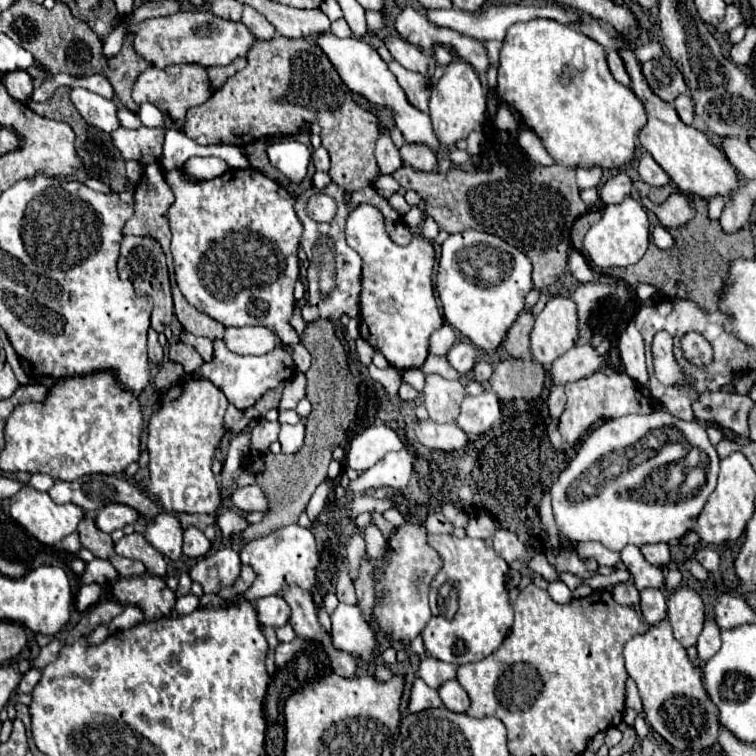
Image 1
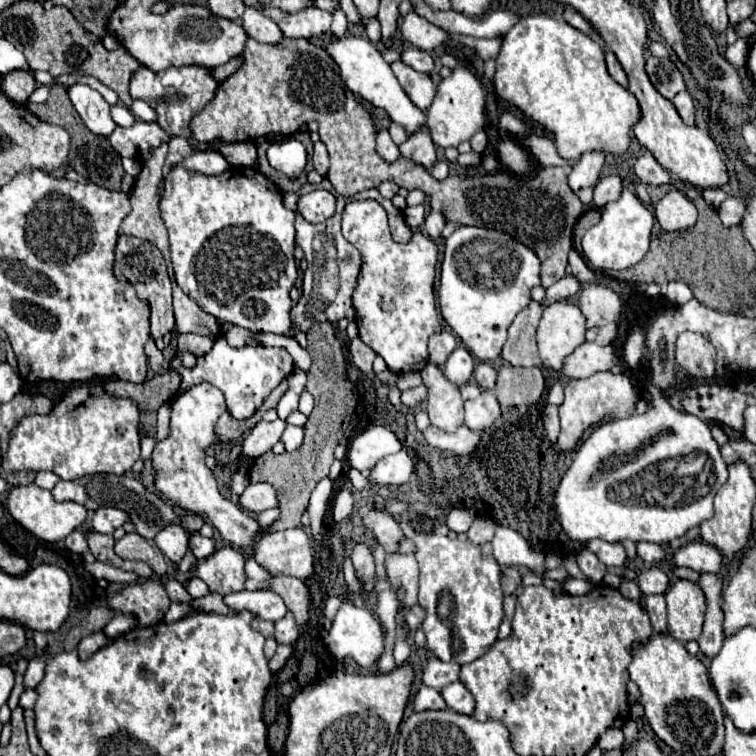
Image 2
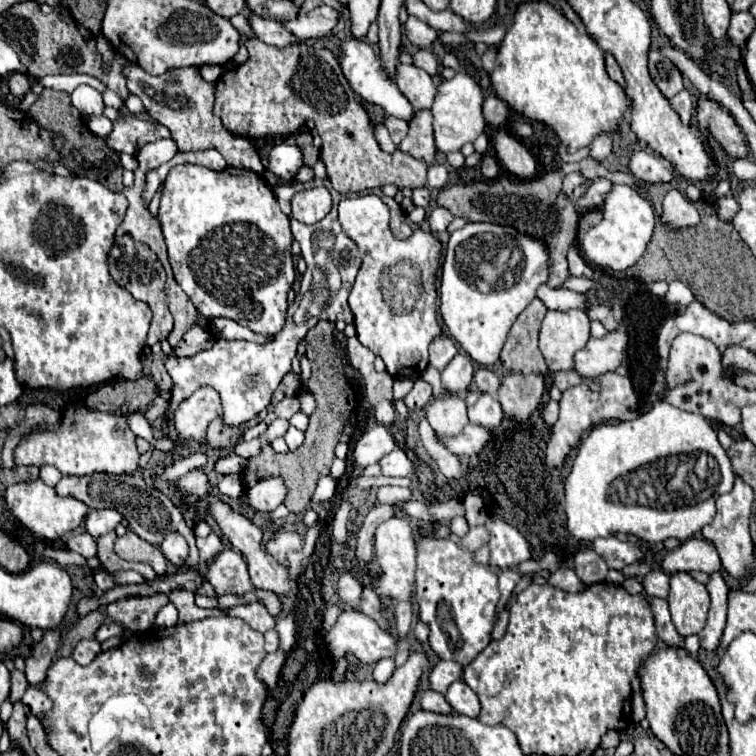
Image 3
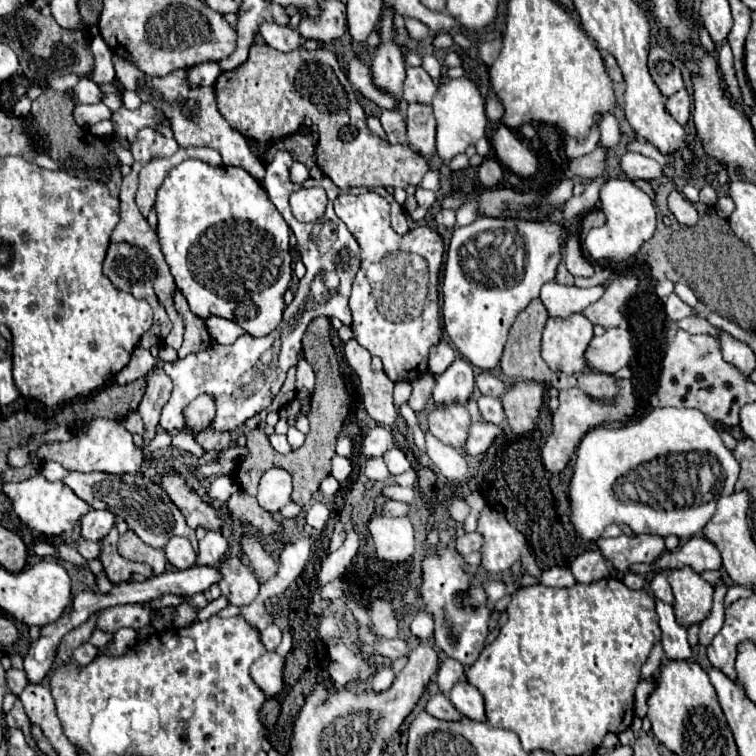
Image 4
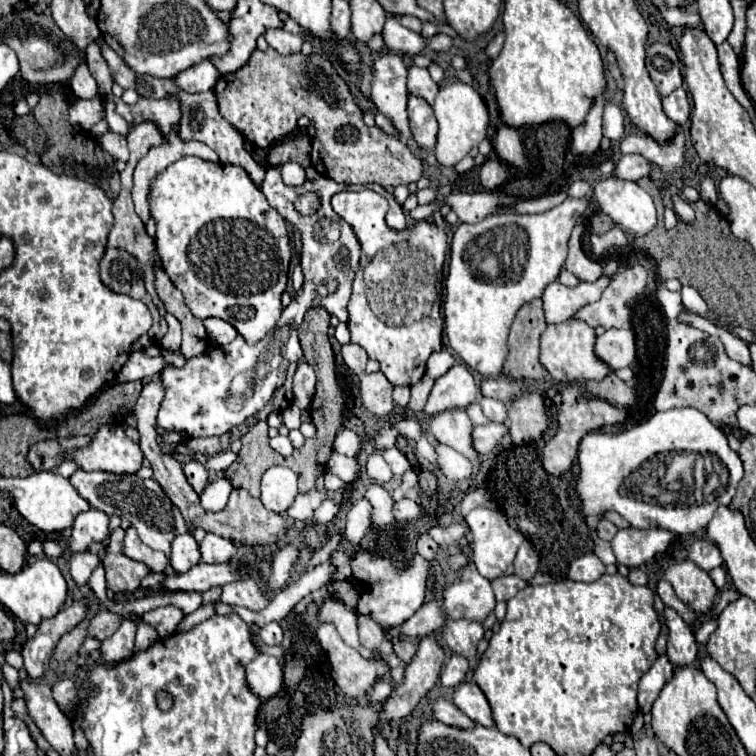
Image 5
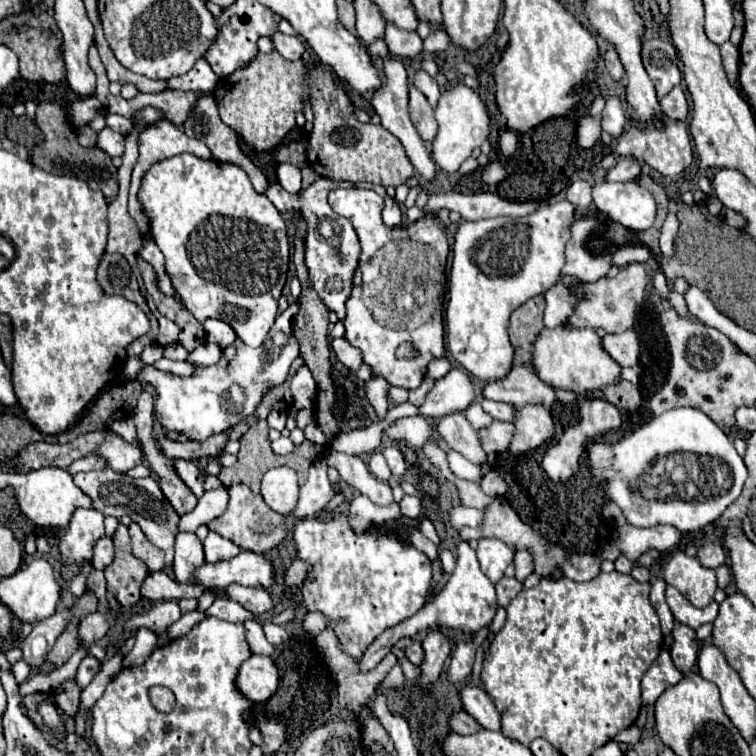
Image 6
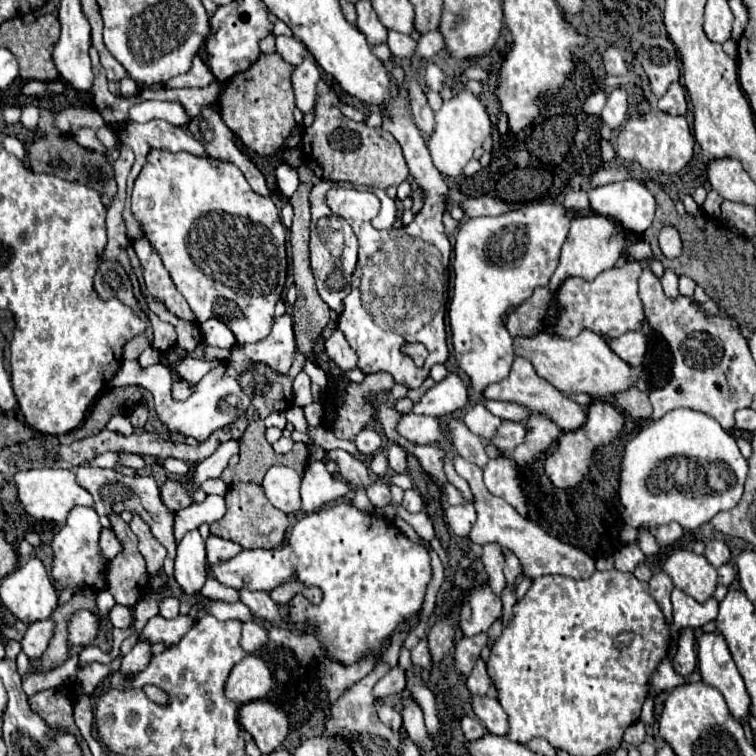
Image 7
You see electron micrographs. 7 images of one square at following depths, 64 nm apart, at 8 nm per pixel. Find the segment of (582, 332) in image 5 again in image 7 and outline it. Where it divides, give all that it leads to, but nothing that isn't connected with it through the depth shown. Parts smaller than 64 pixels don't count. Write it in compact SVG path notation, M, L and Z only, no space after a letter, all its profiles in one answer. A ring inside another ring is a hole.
M542 330L534 338L516 338L514 354L532 362L536 374L550 382L560 392L584 392L592 398L610 398L610 394L622 392L634 386L634 368L620 360L606 340L592 330L584 330L574 338L562 338L554 332Z

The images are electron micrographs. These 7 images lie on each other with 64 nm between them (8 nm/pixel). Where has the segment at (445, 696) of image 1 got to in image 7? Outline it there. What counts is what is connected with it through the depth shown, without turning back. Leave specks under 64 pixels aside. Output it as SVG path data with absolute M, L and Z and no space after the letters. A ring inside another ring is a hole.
M470 696L470 698L472 698L472 710L478 716L478 720L484 724L484 728L492 734L506 736L508 720L498 700L494 696Z

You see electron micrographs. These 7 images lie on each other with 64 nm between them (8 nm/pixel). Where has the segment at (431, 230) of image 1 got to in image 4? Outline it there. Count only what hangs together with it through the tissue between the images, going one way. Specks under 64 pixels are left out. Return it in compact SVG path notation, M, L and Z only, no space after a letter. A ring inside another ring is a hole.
M440 210L438 214L436 214L436 224L438 224L438 228L452 228L454 226L454 222L456 222L456 212L454 210Z

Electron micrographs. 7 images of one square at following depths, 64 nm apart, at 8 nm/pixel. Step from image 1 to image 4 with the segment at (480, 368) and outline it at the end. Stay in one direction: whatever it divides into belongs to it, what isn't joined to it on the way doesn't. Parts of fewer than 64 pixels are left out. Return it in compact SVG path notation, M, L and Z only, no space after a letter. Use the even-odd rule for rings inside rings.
M480 372L478 378L476 378L476 386L482 394L488 394L488 396L502 396L504 390L506 390L506 384L502 380L498 380L494 374L490 372Z

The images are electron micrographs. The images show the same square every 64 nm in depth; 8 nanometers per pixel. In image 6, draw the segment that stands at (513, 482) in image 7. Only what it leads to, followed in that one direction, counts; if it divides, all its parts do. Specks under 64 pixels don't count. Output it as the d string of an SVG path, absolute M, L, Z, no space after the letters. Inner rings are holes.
M490 470L484 478L482 478L482 490L494 498L500 498L504 496L504 492L508 490L508 484L504 482L504 478L496 472L496 470Z

